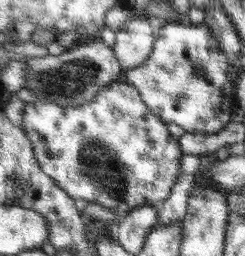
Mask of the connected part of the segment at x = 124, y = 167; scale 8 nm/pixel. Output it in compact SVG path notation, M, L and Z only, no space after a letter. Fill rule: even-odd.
M123 78L108 84L91 102L81 106L64 109L39 100L25 103L22 120L39 168L71 198L110 208L119 218L127 216L137 206L149 204L159 209L178 179L183 155L178 140L171 137L166 123L141 100L139 91Z

